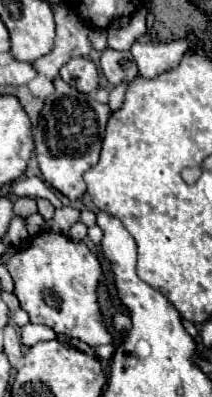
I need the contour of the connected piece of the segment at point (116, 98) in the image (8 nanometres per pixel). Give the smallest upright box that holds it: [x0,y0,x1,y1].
[109,83,129,111]

